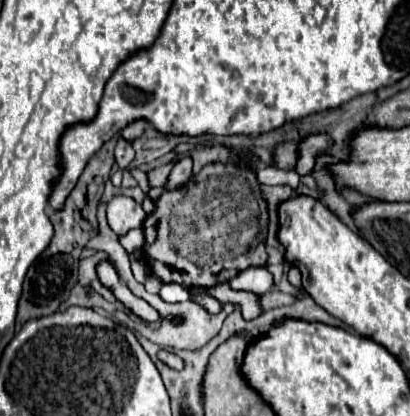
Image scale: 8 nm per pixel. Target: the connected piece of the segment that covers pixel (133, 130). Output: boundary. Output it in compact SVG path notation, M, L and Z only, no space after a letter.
M134 121L134 123L130 123L126 129L122 129L122 139L126 139L126 141L134 141L134 139L138 139L140 135L142 135L142 131L144 131L144 127L146 127L146 121Z

